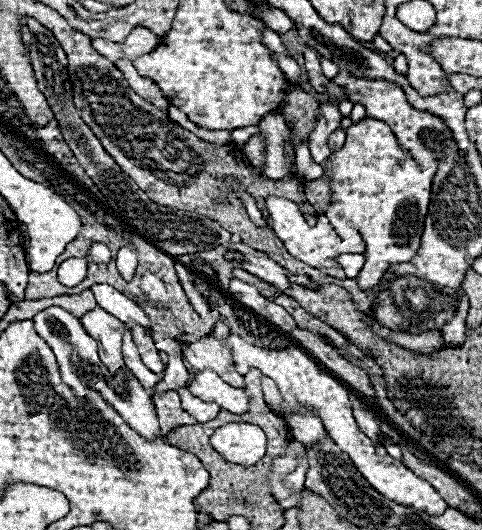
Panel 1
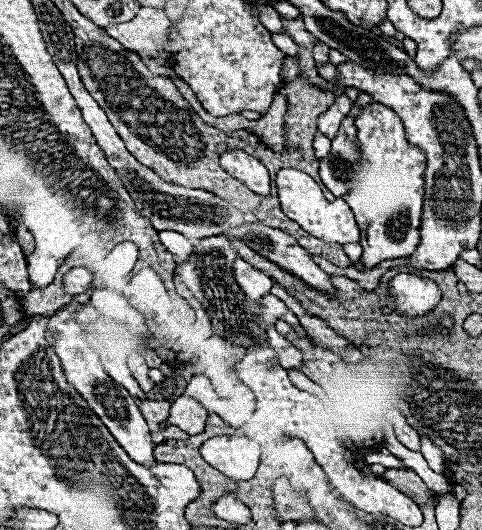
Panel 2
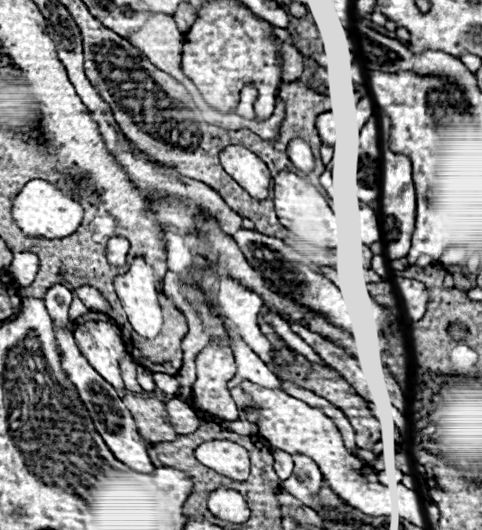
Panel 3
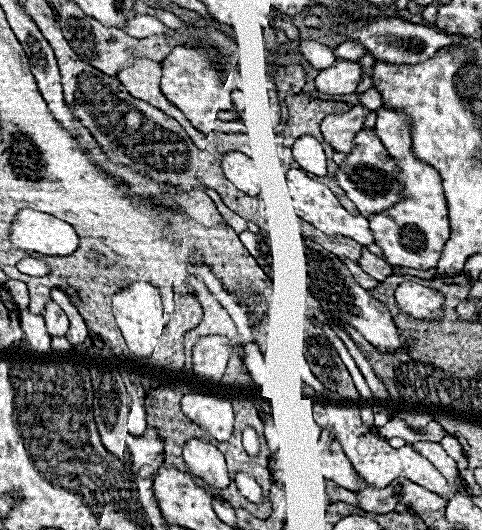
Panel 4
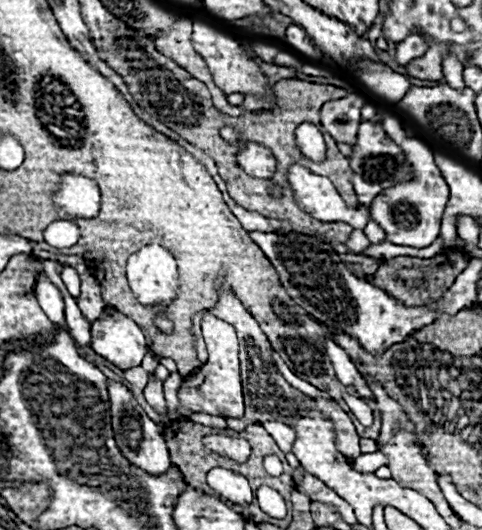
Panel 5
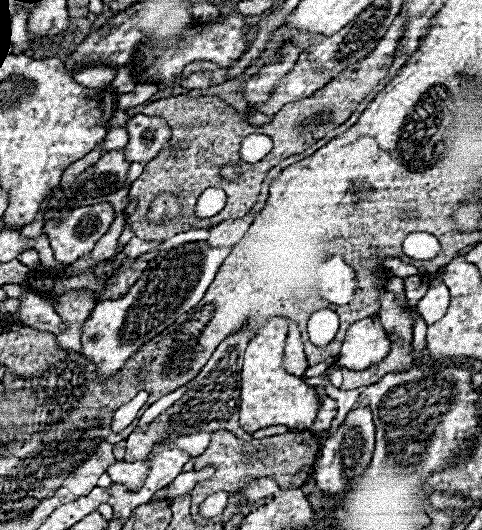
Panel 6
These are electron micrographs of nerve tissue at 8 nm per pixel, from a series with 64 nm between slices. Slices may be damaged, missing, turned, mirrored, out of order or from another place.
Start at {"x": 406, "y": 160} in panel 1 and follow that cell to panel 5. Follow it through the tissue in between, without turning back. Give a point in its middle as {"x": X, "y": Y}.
{"x": 411, "y": 212}

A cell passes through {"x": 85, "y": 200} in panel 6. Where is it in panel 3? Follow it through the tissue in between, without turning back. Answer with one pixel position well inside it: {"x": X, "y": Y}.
{"x": 368, "y": 172}

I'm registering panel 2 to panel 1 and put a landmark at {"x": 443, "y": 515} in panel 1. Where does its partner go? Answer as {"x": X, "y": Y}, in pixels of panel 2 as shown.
{"x": 422, "y": 527}

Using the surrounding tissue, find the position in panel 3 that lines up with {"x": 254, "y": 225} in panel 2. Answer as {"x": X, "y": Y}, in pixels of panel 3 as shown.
{"x": 250, "y": 230}

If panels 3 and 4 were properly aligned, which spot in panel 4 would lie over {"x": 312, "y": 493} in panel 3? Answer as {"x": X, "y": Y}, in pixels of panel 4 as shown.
{"x": 335, "y": 464}

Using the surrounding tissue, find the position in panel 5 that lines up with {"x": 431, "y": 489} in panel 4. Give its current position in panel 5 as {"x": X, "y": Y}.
{"x": 420, "y": 524}

